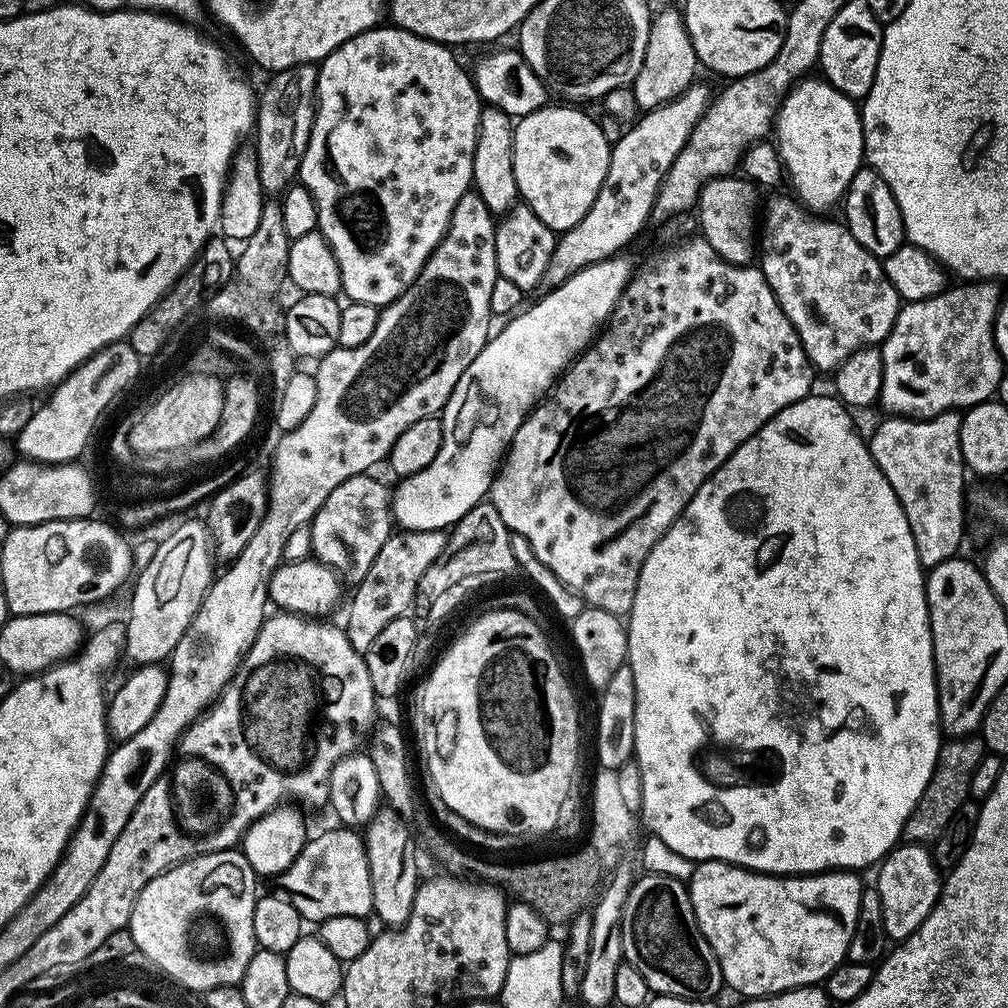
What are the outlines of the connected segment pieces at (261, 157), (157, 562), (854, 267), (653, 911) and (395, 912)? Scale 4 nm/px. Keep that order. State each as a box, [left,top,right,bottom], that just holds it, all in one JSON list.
[[254,63,319,193],[124,523,214,665],[758,196,902,374],[620,874,725,1000],[363,806,422,930]]

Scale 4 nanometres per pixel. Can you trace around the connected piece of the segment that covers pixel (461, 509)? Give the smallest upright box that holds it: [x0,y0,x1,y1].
[391,254,634,532]

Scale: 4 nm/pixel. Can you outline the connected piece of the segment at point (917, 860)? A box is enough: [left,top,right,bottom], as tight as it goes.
[874,842,942,942]

